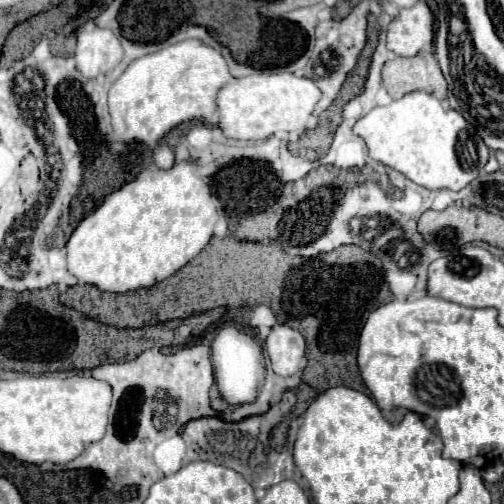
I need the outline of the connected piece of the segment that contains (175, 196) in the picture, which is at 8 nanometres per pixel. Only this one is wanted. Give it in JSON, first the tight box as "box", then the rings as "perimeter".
{"box":[67,159,219,293],"perimeter":[[[195,159],[175,163],[167,171],[149,167],[143,169],[133,181],[113,191],[97,211],[87,215],[77,225],[71,239],[67,241],[69,271],[81,283],[91,283],[101,291],[111,293],[127,293],[141,287],[151,287],[157,281],[163,281],[171,277],[175,271],[179,271],[209,243],[209,239],[213,237],[213,227],[219,217],[215,197],[197,171],[199,165]]]}

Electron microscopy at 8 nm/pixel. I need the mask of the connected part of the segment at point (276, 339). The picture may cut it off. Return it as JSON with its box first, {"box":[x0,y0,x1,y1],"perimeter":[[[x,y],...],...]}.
{"box":[267,325,305,375],"perimeter":[[[277,325],[267,337],[267,353],[271,359],[271,369],[277,375],[295,375],[301,369],[305,357],[305,339],[297,329]]]}

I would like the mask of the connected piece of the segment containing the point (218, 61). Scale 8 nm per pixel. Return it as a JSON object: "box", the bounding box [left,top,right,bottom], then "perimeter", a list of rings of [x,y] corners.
{"box":[109,39,233,147],"perimeter":[[[185,39],[157,53],[139,57],[127,67],[127,71],[113,83],[109,91],[109,113],[111,113],[113,131],[124,144],[129,144],[131,141],[143,141],[153,147],[177,123],[191,121],[191,119],[205,121],[211,115],[215,115],[217,93],[229,81],[233,81],[233,75],[229,73],[225,57],[221,55],[219,49],[205,45],[201,39]]]}

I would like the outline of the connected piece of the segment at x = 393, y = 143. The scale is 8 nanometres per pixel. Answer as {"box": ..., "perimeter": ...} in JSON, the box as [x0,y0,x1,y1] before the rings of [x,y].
{"box":[353,91,489,191],"perimeter":[[[413,91],[413,93],[403,95],[401,99],[395,99],[393,103],[389,103],[385,107],[371,109],[365,117],[361,117],[355,123],[353,131],[365,139],[365,143],[369,147],[369,155],[373,159],[401,171],[411,181],[415,181],[417,185],[427,187],[427,189],[459,191],[459,189],[467,187],[473,179],[477,179],[479,171],[485,167],[485,163],[489,159],[489,149],[481,141],[481,137],[477,135],[473,125],[469,125],[463,119],[463,115],[459,115],[455,109],[443,105],[437,97],[433,97],[425,91]]]}

